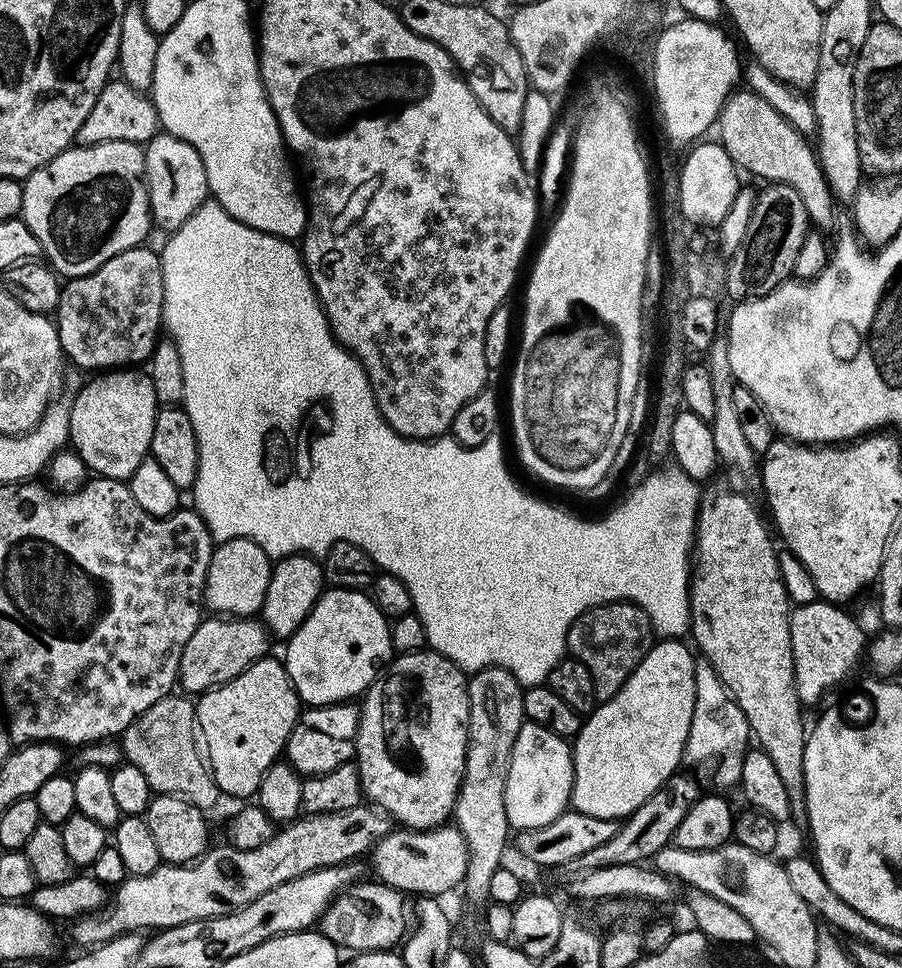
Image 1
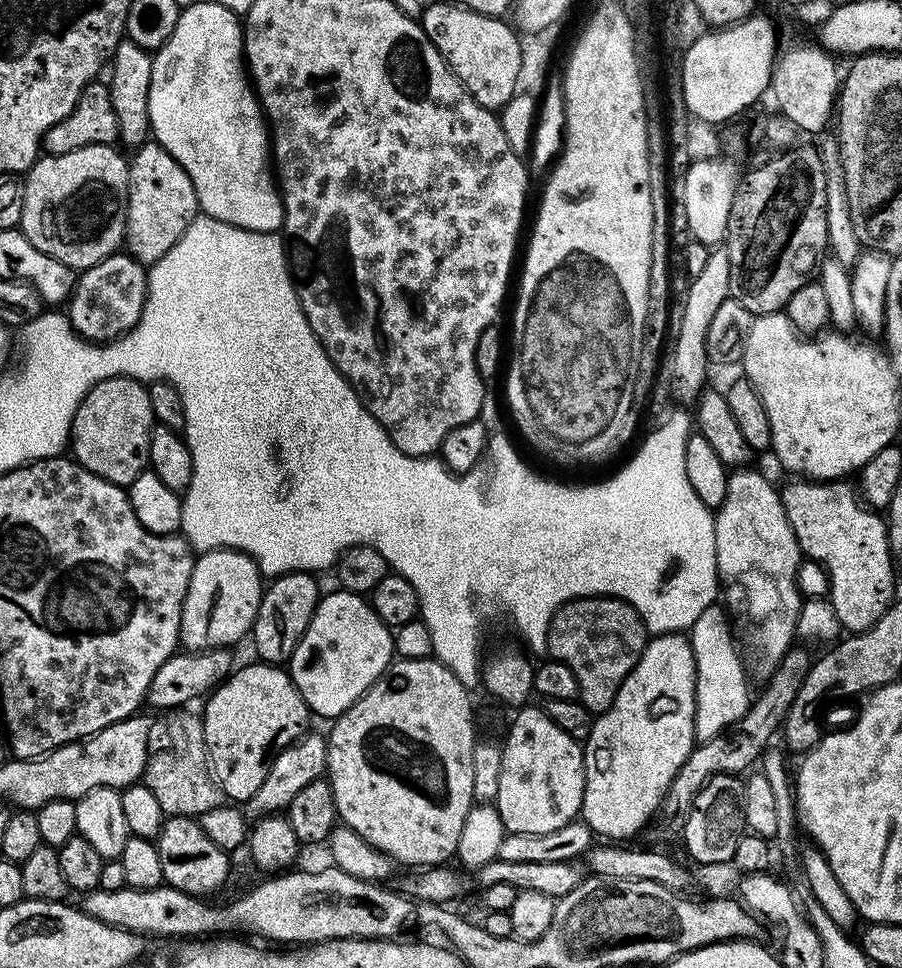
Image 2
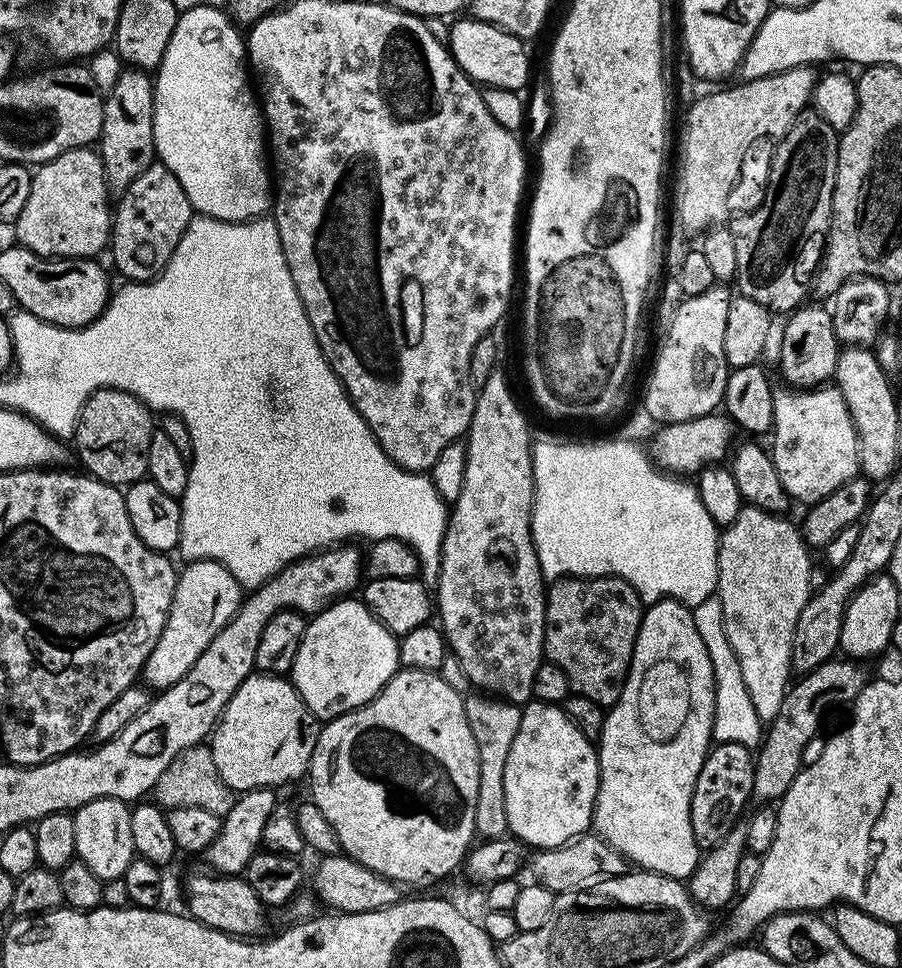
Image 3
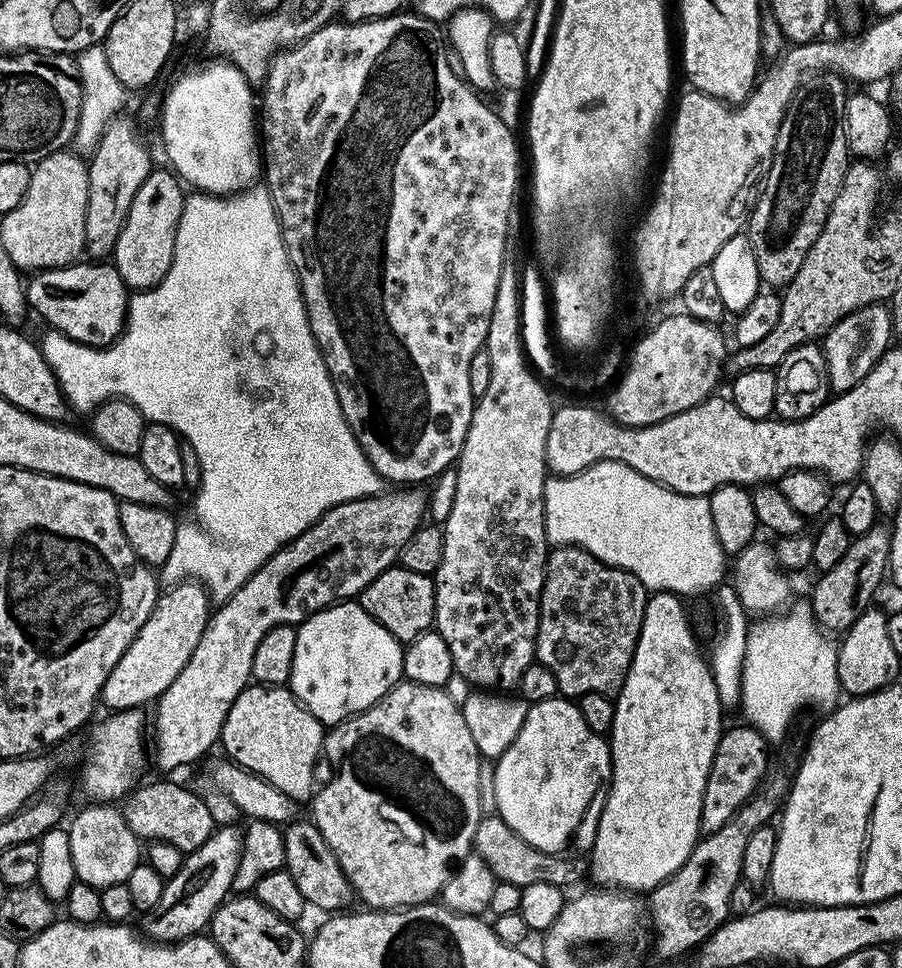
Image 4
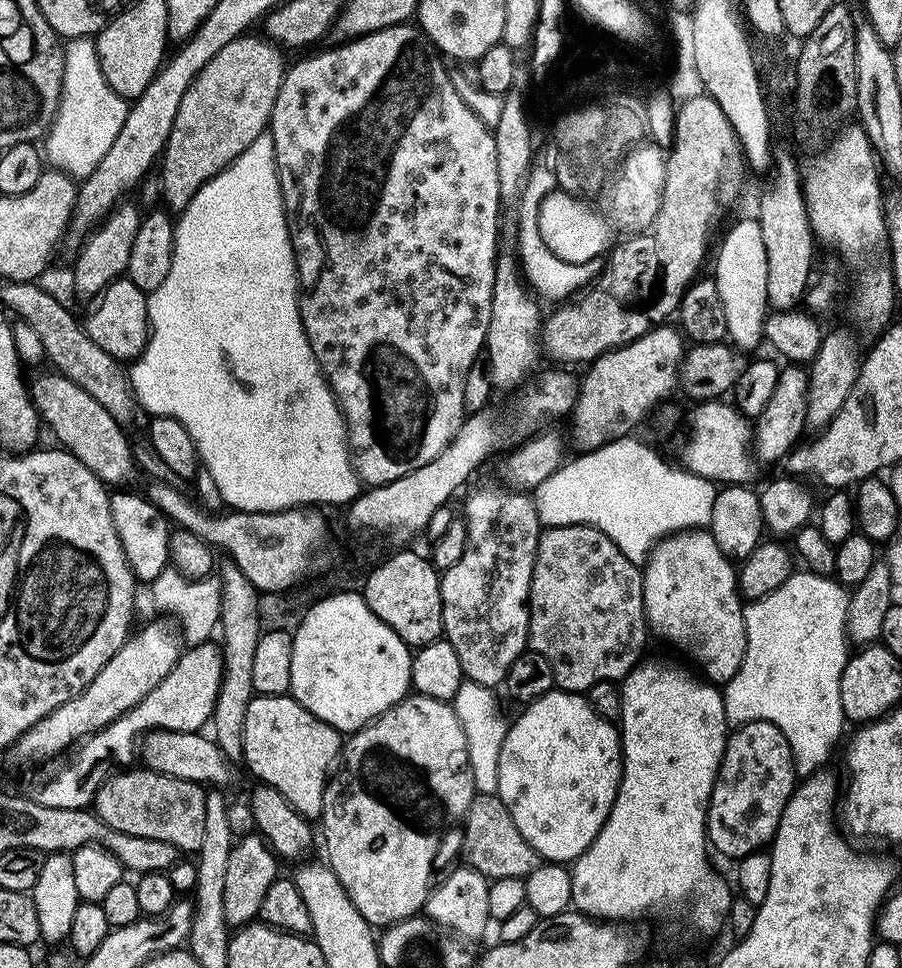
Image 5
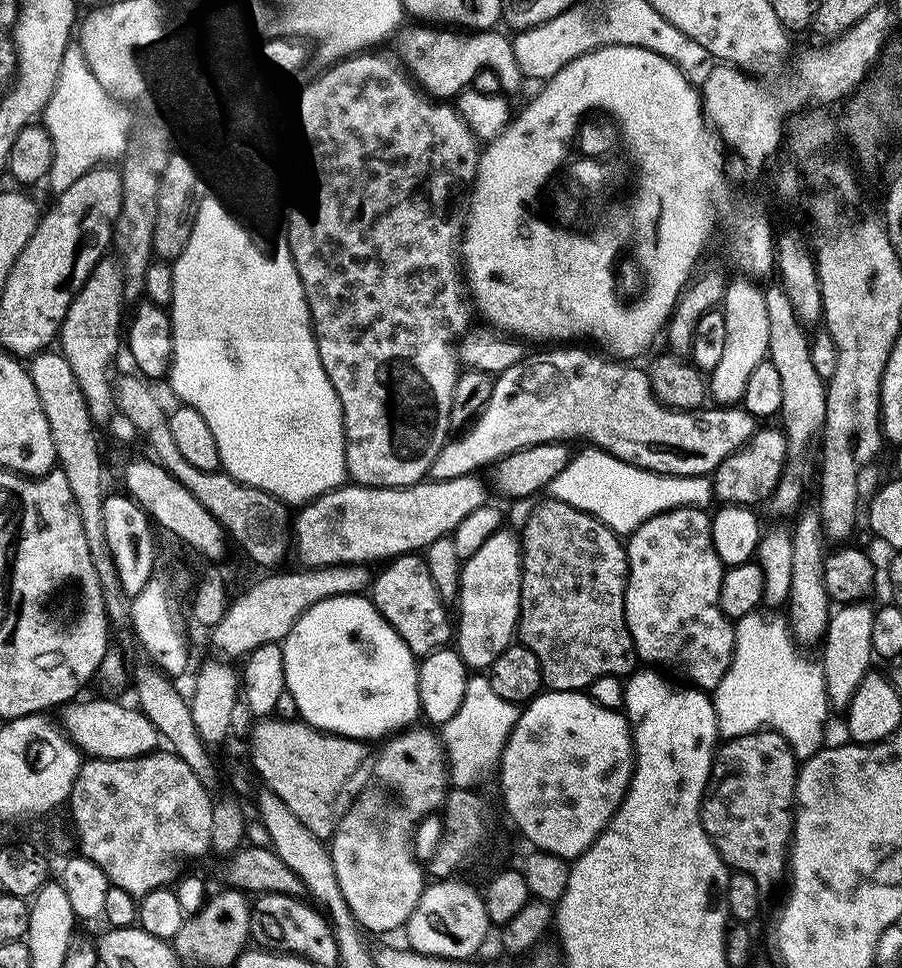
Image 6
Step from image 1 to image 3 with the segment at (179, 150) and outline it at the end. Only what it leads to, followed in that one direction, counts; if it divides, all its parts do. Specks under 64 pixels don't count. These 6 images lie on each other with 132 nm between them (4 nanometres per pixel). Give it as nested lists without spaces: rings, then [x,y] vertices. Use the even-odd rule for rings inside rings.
[[[154,162],[119,197],[120,205],[115,205],[112,218],[110,253],[118,271],[128,282],[155,280],[170,262],[184,231],[194,219],[194,209],[182,182],[166,165]]]

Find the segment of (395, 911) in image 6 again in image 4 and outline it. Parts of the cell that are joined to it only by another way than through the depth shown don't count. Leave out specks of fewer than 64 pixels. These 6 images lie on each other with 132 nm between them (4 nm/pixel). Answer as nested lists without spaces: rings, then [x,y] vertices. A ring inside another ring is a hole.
[[[401,682],[395,688],[391,688],[372,708],[359,712],[340,724],[331,725],[324,737],[322,752],[326,760],[328,756],[329,762],[332,763],[332,777],[321,792],[319,789],[313,795],[310,801],[310,807],[312,807],[310,820],[316,824],[329,844],[330,850],[338,860],[338,865],[342,868],[342,874],[349,880],[353,893],[364,903],[361,905],[372,910],[395,910],[435,901],[443,893],[448,877],[454,871],[454,865],[473,851],[474,834],[478,830],[478,822],[482,815],[478,806],[478,782],[482,757],[478,746],[474,746],[474,737],[466,726],[466,718],[460,712],[460,705],[455,704],[448,697],[444,688]]]

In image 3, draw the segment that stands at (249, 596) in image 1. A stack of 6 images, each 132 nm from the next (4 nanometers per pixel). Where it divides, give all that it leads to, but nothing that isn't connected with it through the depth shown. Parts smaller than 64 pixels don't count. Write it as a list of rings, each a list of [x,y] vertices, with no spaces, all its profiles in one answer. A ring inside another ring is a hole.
[[[193,560],[183,566],[185,568],[181,567],[176,577],[176,589],[166,618],[166,626],[162,630],[150,658],[146,658],[144,663],[142,680],[152,690],[163,690],[180,681],[194,666],[194,662],[198,662],[198,658],[202,658],[202,650],[206,650],[210,646],[210,642],[214,642],[218,630],[222,630],[240,608],[242,585],[236,581],[234,574],[230,574],[230,570],[226,570],[226,566],[213,560]]]

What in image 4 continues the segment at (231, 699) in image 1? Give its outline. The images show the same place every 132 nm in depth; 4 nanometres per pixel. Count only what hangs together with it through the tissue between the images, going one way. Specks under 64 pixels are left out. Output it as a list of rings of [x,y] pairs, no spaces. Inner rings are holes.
[[[249,686],[230,706],[220,744],[227,759],[258,774],[270,786],[278,786],[291,800],[308,802],[314,795],[312,775],[316,759],[322,756],[325,735],[325,725],[314,719],[287,687]]]

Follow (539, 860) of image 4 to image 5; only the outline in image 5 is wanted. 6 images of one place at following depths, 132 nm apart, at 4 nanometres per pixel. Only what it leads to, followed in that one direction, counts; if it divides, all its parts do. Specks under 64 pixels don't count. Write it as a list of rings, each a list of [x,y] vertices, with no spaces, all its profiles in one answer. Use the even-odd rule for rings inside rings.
[[[473,795],[468,812],[464,815],[464,860],[467,867],[481,872],[489,880],[498,878],[518,878],[523,880],[535,870],[538,857],[534,846],[522,838],[518,826],[514,826],[514,818],[510,818],[510,810],[502,803],[499,795]]]

